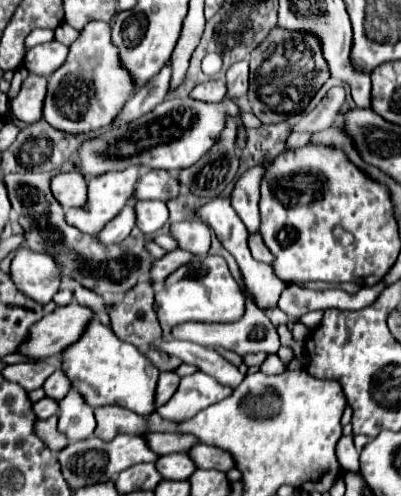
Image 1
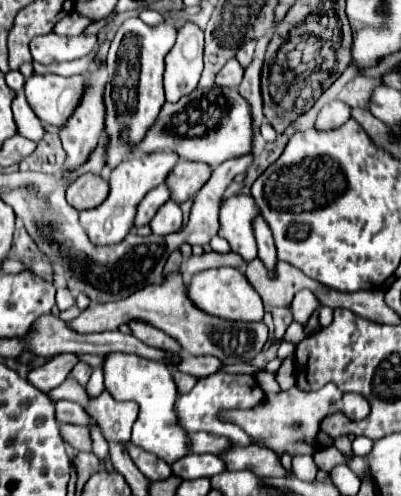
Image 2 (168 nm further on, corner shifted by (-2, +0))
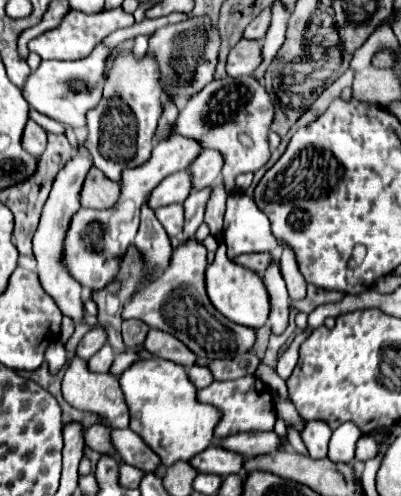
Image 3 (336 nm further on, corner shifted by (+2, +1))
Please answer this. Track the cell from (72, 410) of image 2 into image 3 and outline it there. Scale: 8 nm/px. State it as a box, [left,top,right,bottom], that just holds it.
[110,428,162,472]

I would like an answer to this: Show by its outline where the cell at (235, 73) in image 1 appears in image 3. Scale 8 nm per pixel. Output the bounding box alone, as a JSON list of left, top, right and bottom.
[244,8,270,40]

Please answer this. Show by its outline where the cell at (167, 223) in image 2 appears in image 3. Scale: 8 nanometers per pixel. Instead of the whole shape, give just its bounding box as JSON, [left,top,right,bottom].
[156,204,184,236]

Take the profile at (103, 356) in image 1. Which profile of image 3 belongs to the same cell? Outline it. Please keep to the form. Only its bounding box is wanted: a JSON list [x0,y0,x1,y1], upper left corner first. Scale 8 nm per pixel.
[118,358,218,466]

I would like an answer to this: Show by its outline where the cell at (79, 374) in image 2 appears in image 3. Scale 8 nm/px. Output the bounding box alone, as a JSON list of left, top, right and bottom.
[88,344,114,372]

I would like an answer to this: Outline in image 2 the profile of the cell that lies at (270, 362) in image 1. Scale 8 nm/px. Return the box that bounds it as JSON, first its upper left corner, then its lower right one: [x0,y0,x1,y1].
[276,355,296,389]

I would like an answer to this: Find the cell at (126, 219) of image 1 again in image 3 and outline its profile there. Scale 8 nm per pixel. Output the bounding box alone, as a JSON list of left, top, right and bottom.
[148,172,192,210]

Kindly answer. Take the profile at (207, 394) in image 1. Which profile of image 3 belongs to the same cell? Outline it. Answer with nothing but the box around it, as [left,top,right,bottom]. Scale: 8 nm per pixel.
[198,376,276,438]

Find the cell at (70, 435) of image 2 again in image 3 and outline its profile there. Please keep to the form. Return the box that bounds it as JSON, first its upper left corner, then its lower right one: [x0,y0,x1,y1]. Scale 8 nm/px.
[84,424,114,454]

